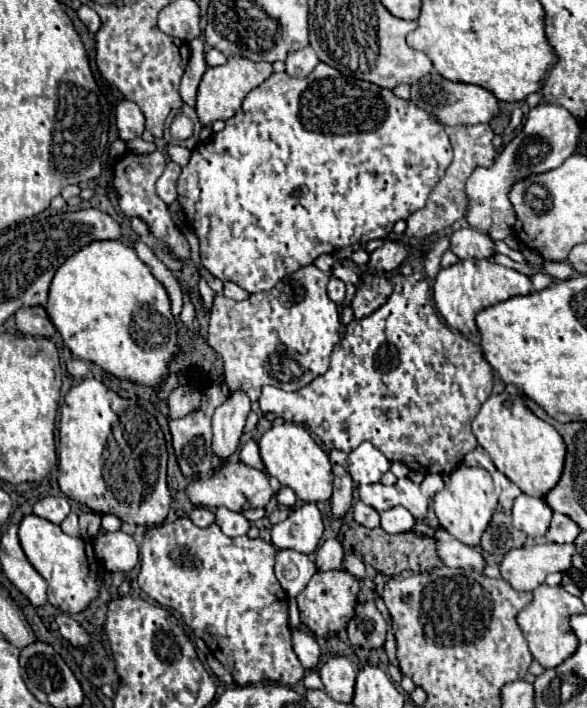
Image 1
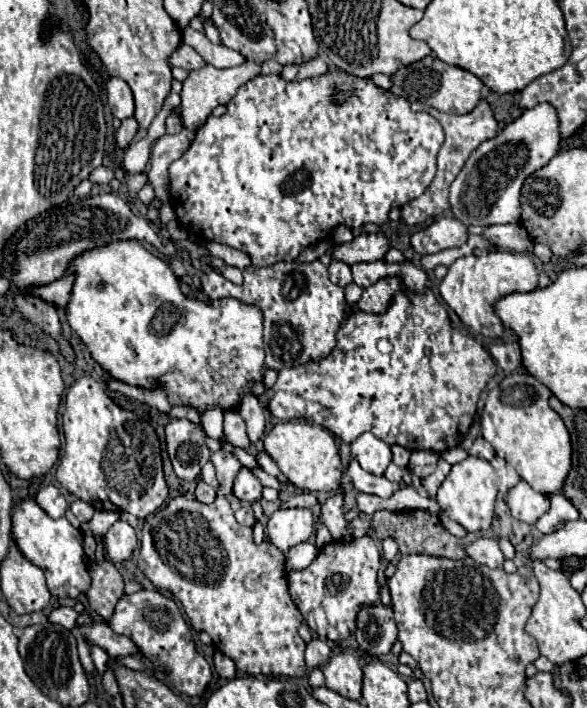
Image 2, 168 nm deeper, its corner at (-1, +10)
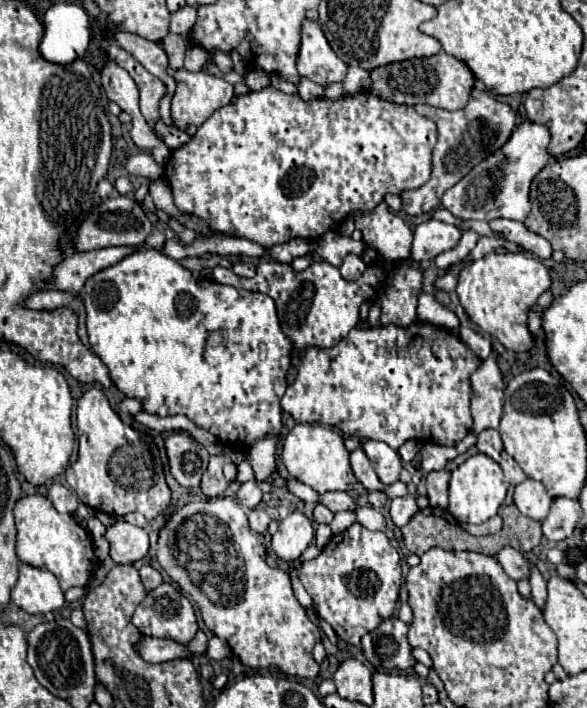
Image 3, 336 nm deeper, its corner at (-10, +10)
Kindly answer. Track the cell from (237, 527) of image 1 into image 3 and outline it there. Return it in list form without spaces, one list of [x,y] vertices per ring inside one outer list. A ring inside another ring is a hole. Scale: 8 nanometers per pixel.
[[[257,508],[249,510],[249,524],[251,524],[251,530],[263,534],[263,532],[267,530],[269,522],[271,522],[271,520],[269,520],[269,516],[265,514],[265,510],[257,510]]]

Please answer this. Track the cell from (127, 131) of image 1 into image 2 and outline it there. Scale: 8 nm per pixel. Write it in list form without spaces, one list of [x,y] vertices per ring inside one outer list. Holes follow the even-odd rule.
[[[110,78],[106,82],[106,94],[110,110],[116,118],[124,120],[134,114],[134,96],[130,86],[122,78]]]

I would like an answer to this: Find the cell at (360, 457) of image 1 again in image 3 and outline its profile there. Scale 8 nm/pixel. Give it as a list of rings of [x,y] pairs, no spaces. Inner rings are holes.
[[[365,440],[363,450],[383,484],[393,484],[399,480],[399,472],[403,466],[401,466],[401,456],[397,450],[377,440]]]

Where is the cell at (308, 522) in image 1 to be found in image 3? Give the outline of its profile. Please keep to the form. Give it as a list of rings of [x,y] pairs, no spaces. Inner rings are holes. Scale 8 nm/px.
[[[291,512],[279,522],[279,530],[271,538],[271,546],[281,560],[295,560],[307,550],[313,538],[313,520],[303,512]]]

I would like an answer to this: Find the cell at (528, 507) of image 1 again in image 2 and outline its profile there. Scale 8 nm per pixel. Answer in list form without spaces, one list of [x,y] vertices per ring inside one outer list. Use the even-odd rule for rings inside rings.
[[[520,480],[508,494],[506,504],[516,520],[526,524],[536,524],[536,520],[550,508],[550,500],[544,494],[538,494],[530,488],[528,482]]]

